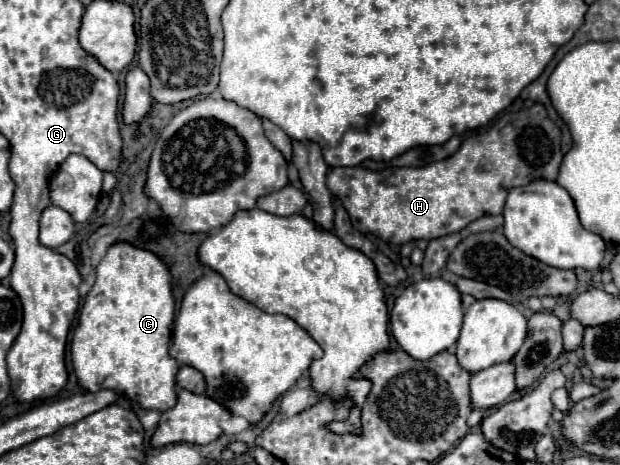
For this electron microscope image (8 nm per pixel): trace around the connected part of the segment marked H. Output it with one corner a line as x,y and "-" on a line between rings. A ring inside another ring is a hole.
536,103
536,105
530,107
530,109
522,109
522,111
516,111
516,113
508,111
508,113
502,113
500,117
518,117
518,119
498,119
490,129
486,129
486,131
482,131
482,133
476,133
476,135
468,137
468,139
460,145
460,149
458,149
452,157
448,157
448,159
444,159
444,161
438,161
438,163
432,163
432,165
426,165
426,167
400,167
400,169
384,169
384,171
366,171
364,167
354,167
354,171
352,171
350,167
336,167
336,169
330,169
330,173
328,173
328,189
340,199
340,203
344,205
344,209
346,209
348,215
350,215
352,225
354,225
358,231
362,231
362,233
372,233
372,235
380,237
380,239
386,241
386,243
402,245
402,243
408,243
408,241
412,241
412,239
426,239
426,241
430,241
430,239
436,239
436,237
444,237
444,235
450,235
450,233
458,233
458,231
462,231
468,223
472,223
472,221
478,219
478,217
502,213
504,197
506,197
508,189
520,187
520,185
528,185
530,181
534,181
534,179
538,179
538,177
540,177
540,179
554,181
556,175
558,175
560,161
562,161
560,131
558,131
558,127
548,119
544,105

